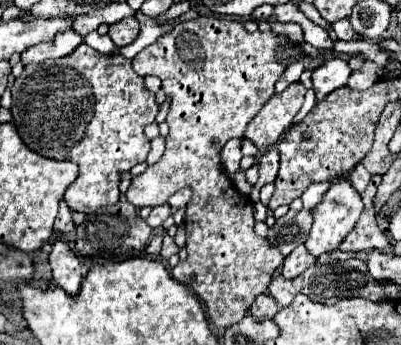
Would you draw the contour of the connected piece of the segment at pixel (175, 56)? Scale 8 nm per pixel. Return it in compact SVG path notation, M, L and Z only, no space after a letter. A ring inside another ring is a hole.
M200 16L200 18L196 18L196 20L182 22L182 24L174 26L172 32L160 36L154 44L146 46L146 48L144 48L140 54L136 54L134 60L132 60L134 72L136 72L138 76L142 76L142 78L148 76L148 74L158 76L158 78L162 80L162 90L164 90L166 94L170 94L172 100L170 100L170 112L168 112L168 118L166 118L166 122L170 124L170 132L168 132L168 136L166 136L166 152L164 152L164 156L162 156L156 164L148 166L144 174L140 174L140 176L136 176L136 178L132 180L132 186L128 188L128 202L134 204L134 206L138 206L138 208L142 208L144 204L166 204L168 198L170 198L174 192L178 192L180 188L190 186L190 188L194 190L192 200L186 204L186 216L184 216L188 258L182 260L182 262L178 262L178 264L172 268L172 278L178 280L180 284L192 288L192 290L198 294L198 298L206 302L206 312L208 312L208 316L210 316L210 320L214 322L216 328L230 328L232 324L240 322L240 320L248 314L248 308L252 306L254 298L256 298L258 294L264 294L264 292L268 290L268 284L272 282L272 276L276 274L276 270L278 270L278 268L282 266L282 262L284 262L284 256L282 256L282 252L280 252L276 246L272 246L272 244L266 242L264 238L256 236L256 232L254 232L254 224L256 224L256 220L254 220L254 204L252 204L250 198L238 194L234 182L226 176L226 170L224 170L222 160L220 160L220 152L222 152L224 144L226 144L230 138L242 138L242 136L244 136L246 124L260 112L260 108L262 108L262 106L268 102L268 98L274 94L274 84L276 84L276 80L282 76L282 72L286 70L286 68L278 62L278 56L276 56L276 50L274 50L274 38L276 38L274 32L260 32L260 30L256 30L256 32L252 32L252 34L246 32L246 28L242 26L242 22L238 22L238 20L226 20L226 18L216 18L216 16Z

